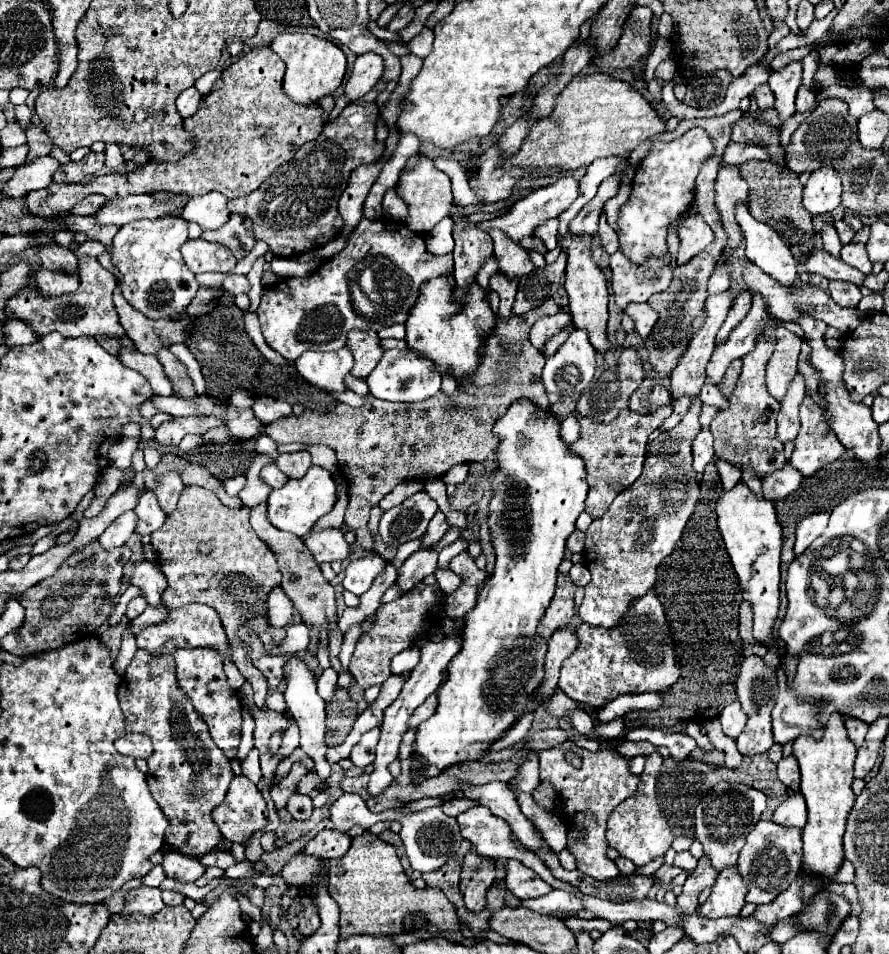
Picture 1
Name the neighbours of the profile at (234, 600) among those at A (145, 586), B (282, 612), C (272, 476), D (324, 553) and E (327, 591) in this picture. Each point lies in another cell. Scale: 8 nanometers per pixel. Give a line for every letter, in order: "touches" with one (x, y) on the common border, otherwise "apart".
A: touches (166, 581)
B: touches (266, 604)
C: apart
D: apart
E: touches (265, 546)

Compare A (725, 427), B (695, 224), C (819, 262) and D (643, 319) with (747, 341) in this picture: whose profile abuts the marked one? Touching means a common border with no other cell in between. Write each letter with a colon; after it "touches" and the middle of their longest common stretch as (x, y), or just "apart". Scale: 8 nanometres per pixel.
A: touches (755, 343)
B: apart
C: apart
D: apart

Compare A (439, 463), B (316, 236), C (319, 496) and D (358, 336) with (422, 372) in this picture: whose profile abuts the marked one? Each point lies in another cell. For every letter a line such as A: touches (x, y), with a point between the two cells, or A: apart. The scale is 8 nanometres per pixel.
A: touches (401, 401)
B: apart
C: apart
D: touches (375, 365)

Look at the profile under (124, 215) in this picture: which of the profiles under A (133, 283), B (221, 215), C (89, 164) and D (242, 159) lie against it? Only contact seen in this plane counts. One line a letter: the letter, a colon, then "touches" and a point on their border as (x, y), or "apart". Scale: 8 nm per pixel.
A: touches (149, 219)
B: touches (185, 206)
C: apart
D: touches (130, 194)

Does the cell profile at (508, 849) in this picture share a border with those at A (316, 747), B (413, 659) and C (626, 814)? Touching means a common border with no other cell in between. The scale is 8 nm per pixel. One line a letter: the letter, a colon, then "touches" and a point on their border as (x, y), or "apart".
A: apart
B: apart
C: apart

